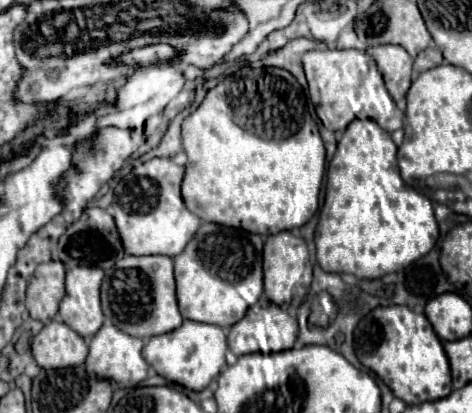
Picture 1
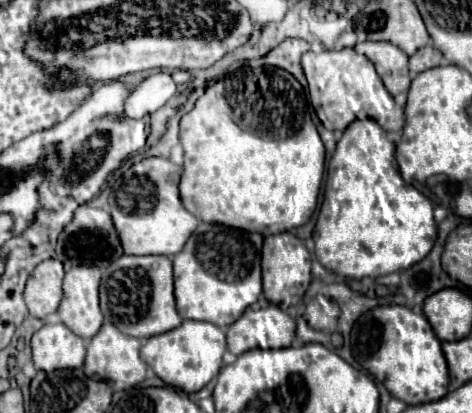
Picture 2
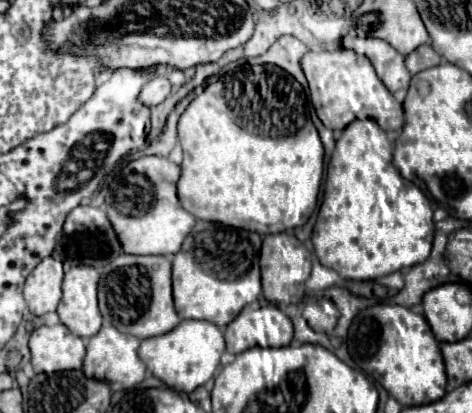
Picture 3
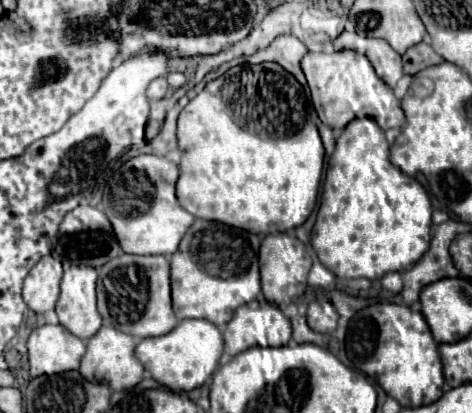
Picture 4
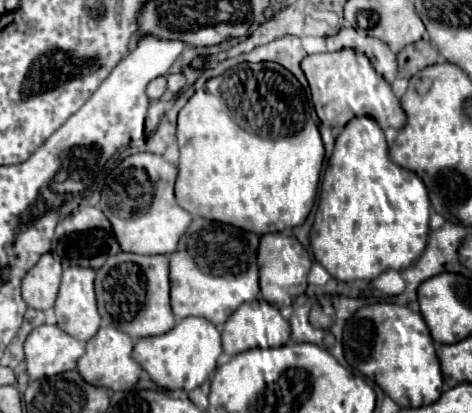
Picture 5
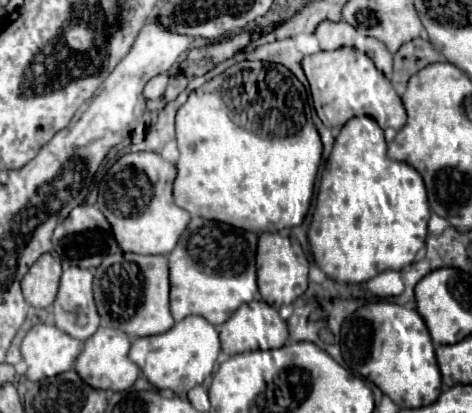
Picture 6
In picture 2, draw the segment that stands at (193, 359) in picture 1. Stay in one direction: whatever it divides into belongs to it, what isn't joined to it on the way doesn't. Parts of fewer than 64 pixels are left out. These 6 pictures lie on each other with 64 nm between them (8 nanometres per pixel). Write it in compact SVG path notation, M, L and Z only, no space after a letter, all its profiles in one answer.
M184 320L172 332L148 338L140 350L140 356L166 384L182 388L184 392L198 392L214 376L218 376L224 352L226 352L226 336L222 328L210 322Z

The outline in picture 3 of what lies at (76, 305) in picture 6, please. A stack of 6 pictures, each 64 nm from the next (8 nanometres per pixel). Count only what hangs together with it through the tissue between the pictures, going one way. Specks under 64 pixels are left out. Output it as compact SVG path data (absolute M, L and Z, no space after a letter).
M74 266L64 274L62 282L62 300L58 304L60 322L76 336L88 340L92 338L102 324L98 310L98 270L88 266Z

